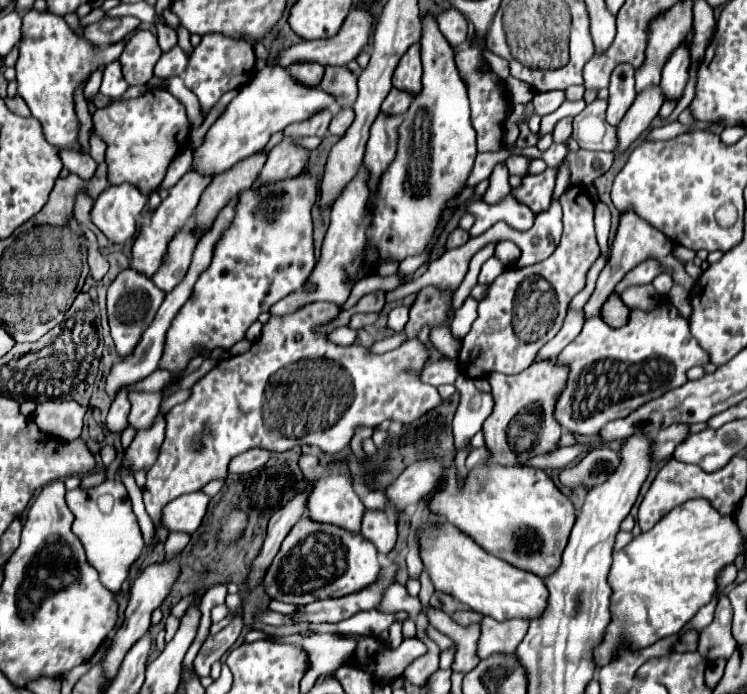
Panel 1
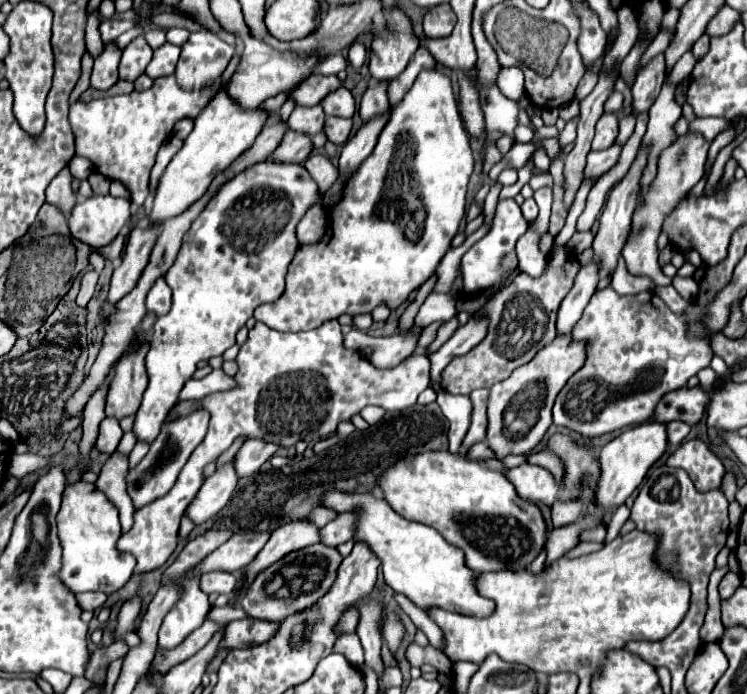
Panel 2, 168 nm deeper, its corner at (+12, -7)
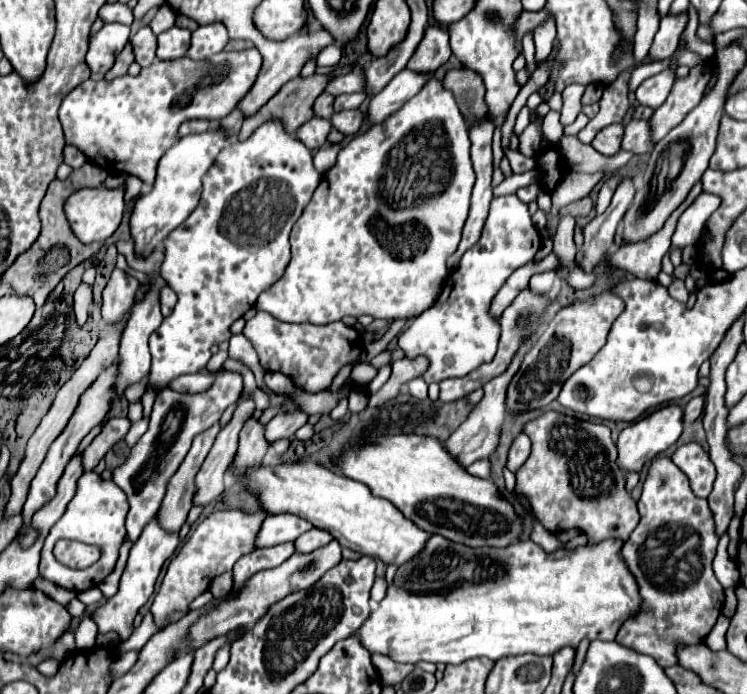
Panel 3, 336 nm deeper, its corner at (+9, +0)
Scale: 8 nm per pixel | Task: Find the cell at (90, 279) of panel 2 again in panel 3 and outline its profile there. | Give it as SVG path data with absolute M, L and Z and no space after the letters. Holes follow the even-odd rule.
M79 285L79 289L75 291L75 305L73 305L73 313L77 317L77 325L85 325L87 317L89 317L89 307L91 307L93 299L91 299L91 287L89 285Z

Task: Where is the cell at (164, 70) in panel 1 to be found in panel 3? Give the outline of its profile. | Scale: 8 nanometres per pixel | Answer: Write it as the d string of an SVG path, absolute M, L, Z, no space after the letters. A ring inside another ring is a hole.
M171 27L159 35L159 47L157 47L157 59L169 61L169 59L179 59L187 53L191 31L181 29L181 27Z

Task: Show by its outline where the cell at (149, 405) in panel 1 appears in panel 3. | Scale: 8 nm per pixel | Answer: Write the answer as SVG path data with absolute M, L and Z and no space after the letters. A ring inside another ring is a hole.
M147 289L143 293L141 299L135 301L133 309L131 309L131 315L129 315L129 321L123 329L123 335L121 335L121 347L119 347L119 381L117 381L117 387L115 387L115 393L117 395L123 395L123 391L127 389L127 385L139 381L141 377L145 377L149 373L149 367L151 367L151 353L149 353L149 335L161 325L163 321L163 315L161 315L161 309L159 309L159 289Z

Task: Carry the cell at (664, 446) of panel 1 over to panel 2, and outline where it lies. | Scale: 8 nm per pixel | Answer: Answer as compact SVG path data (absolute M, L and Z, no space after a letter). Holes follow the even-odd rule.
M676 420L676 422L668 422L666 424L666 432L668 432L668 446L676 446L688 436L690 426L680 422L680 420Z

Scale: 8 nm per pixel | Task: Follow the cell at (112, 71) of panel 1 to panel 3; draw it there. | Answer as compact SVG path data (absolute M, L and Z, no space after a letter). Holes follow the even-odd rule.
M105 23L91 39L89 39L89 51L87 51L87 65L93 73L107 73L115 61L115 55L121 53L125 43L129 41L129 27L119 23Z

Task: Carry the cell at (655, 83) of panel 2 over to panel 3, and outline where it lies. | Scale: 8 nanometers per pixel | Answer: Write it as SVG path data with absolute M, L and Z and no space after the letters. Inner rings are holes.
M689 13L661 17L659 31L655 33L655 39L653 39L653 45L649 51L653 61L667 59L669 55L675 53L675 49L679 45L679 37L681 37L683 29L687 27L687 21L689 21Z

